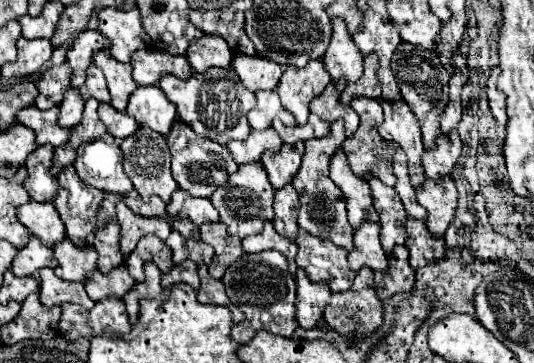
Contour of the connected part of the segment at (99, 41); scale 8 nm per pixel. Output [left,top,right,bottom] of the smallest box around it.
[67,29,107,87]

